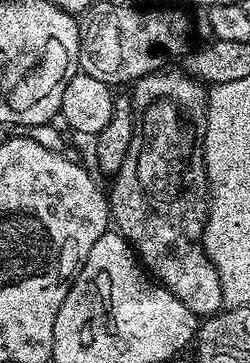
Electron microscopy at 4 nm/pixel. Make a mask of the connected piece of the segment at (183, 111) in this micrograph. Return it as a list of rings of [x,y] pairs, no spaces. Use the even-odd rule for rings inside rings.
[[[160,71],[157,73],[147,73],[134,82],[133,91],[130,90],[129,96],[133,106],[133,116],[135,118],[135,134],[129,143],[129,151],[125,155],[125,159],[121,163],[119,172],[114,174],[115,181],[109,188],[109,217],[113,222],[114,228],[127,240],[131,248],[135,250],[136,257],[139,258],[144,269],[154,280],[163,285],[173,295],[177,295],[177,299],[181,299],[181,303],[185,303],[185,307],[189,307],[189,311],[195,313],[196,318],[206,319],[212,317],[213,314],[220,312],[224,308],[223,296],[221,295],[221,279],[217,276],[217,267],[213,267],[213,263],[209,259],[209,255],[203,246],[203,228],[207,222],[207,211],[209,208],[209,190],[207,187],[207,168],[203,165],[203,136],[207,130],[207,95],[208,90],[205,88],[204,82],[196,81],[190,73],[180,71],[180,73],[167,73],[171,71]],[[183,273],[207,273],[203,277],[203,281],[199,277],[186,277]]]

